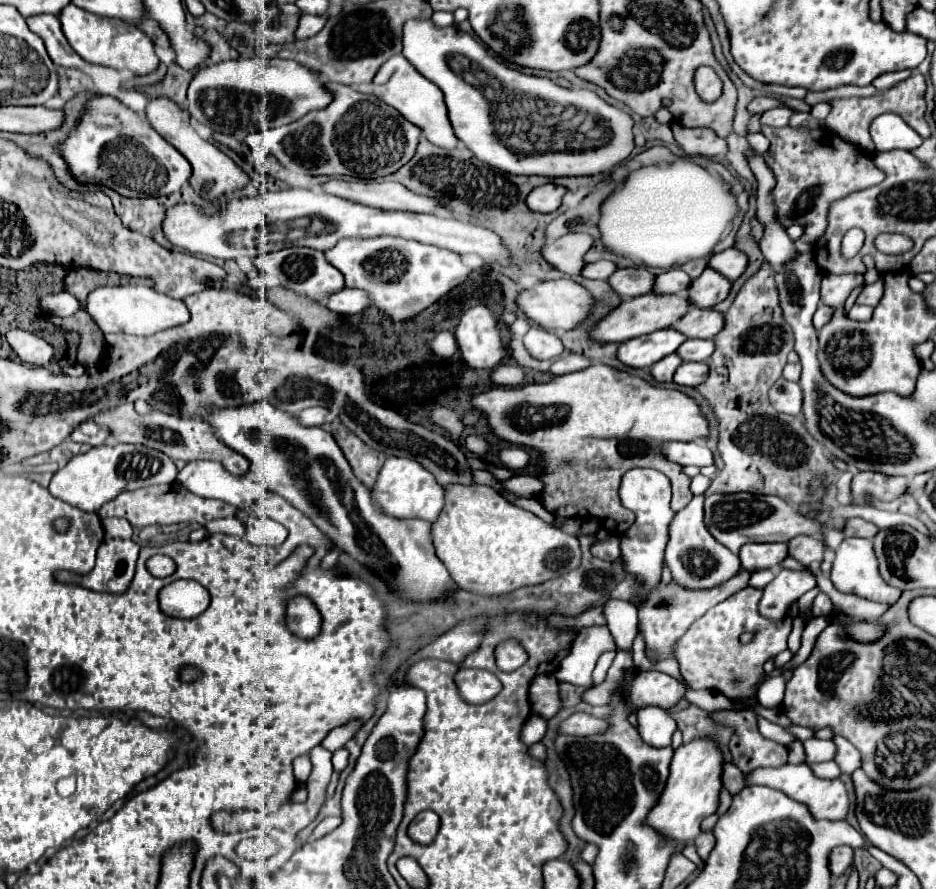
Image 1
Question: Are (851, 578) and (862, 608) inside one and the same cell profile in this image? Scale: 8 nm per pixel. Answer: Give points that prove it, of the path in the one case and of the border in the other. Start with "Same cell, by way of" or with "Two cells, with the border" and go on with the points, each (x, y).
Two cells, with the border (828, 575), (829, 580), (831, 580), (838, 591), (845, 594), (858, 595), (858, 597), (881, 604), (888, 604), (889, 606)

